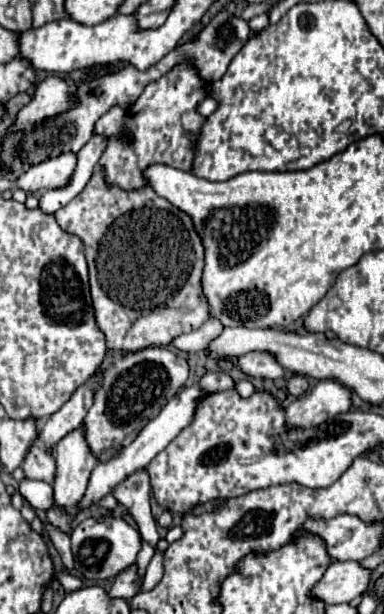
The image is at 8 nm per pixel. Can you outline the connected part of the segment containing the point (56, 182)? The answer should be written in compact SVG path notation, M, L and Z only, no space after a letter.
M60 153L54 159L46 159L32 165L22 177L16 179L16 187L26 193L38 193L42 189L62 189L70 183L76 165L76 153Z

